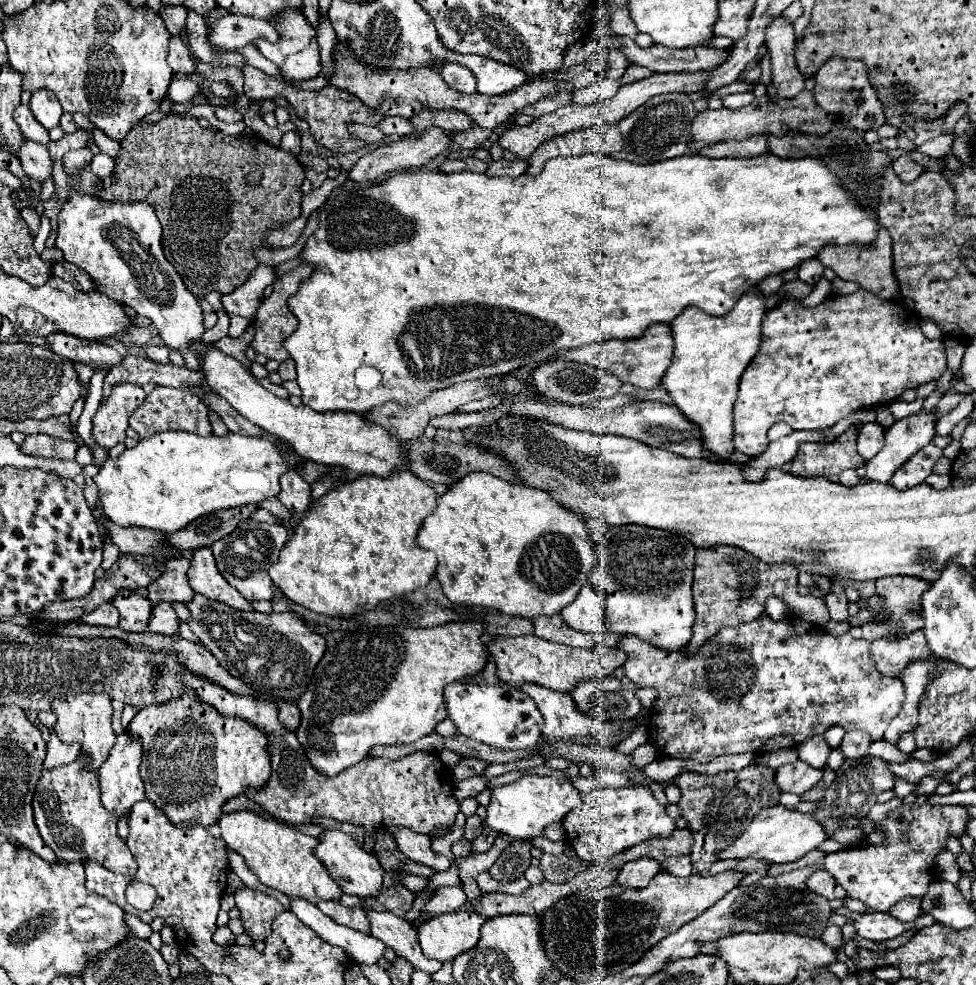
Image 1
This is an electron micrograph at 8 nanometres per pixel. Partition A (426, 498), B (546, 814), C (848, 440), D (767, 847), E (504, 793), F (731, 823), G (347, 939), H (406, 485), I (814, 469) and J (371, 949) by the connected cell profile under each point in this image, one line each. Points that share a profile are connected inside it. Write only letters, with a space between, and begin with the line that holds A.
A H
B E
C I
D
F
G J

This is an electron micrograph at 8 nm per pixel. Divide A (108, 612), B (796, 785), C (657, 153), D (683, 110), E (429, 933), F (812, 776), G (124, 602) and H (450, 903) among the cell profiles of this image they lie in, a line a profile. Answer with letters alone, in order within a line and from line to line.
A
B F
C D
E
G
H

